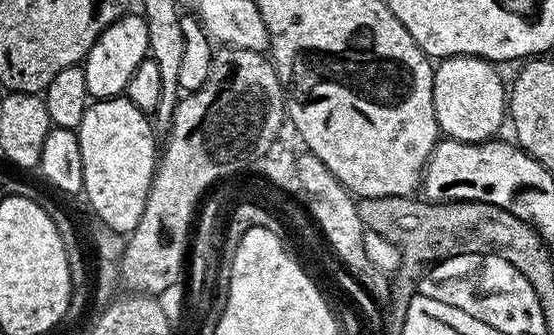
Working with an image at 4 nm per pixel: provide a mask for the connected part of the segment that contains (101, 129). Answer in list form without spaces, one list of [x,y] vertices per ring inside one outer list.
[[[124,97],[98,99],[90,102],[83,113],[83,121],[75,130],[79,149],[83,153],[84,198],[89,198],[93,206],[93,215],[102,219],[108,227],[122,233],[132,233],[143,217],[147,193],[153,184],[153,173],[157,169],[159,143],[153,140],[153,127],[150,116],[144,115],[131,101]]]

